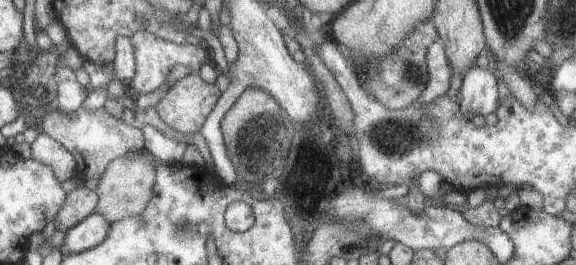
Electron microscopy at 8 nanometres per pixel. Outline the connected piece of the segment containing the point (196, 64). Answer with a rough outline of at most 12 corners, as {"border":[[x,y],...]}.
{"border":[[148,32],[131,38],[137,95],[164,83],[175,65],[198,73],[206,51]]}

